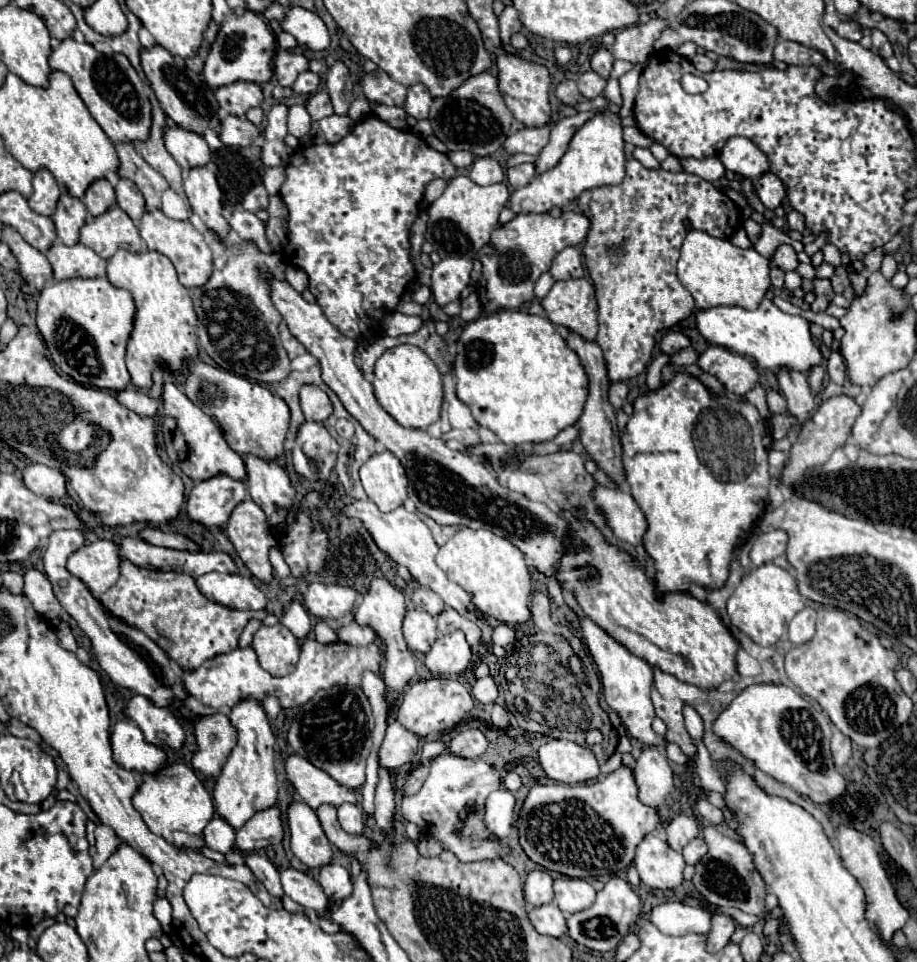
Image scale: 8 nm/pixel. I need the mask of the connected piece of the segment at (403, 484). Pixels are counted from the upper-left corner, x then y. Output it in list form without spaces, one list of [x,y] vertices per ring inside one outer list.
[[[391,451],[375,453],[359,469],[361,483],[369,499],[381,511],[393,511],[407,499],[407,475]]]

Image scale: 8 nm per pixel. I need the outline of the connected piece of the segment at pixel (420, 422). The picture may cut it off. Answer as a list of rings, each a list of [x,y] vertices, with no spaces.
[[[397,345],[377,359],[373,389],[379,405],[403,427],[427,429],[439,419],[443,403],[441,373],[427,353],[415,345]]]

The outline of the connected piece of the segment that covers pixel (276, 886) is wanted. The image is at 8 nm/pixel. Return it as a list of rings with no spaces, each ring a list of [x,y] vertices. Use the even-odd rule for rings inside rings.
[[[247,855],[245,857],[247,867],[255,873],[255,877],[265,885],[265,889],[275,895],[275,897],[283,897],[283,887],[281,887],[281,879],[279,879],[279,871],[273,867],[273,863],[269,863],[265,857],[261,855]]]

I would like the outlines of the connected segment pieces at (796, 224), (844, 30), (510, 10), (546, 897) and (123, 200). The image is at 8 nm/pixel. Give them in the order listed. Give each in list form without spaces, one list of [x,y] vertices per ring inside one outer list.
[[[789,211],[789,215],[787,215],[787,227],[791,229],[791,231],[803,231],[805,229],[805,217],[803,217],[803,213],[799,213],[799,211]]]
[[[845,19],[837,27],[837,33],[849,41],[859,41],[863,37],[863,27],[855,19]]]
[[[513,5],[505,7],[505,11],[499,15],[499,27],[501,27],[501,43],[503,45],[509,45],[511,35],[523,29],[523,25],[519,21],[519,15],[517,15]]]
[[[533,869],[525,877],[525,901],[529,905],[545,905],[553,901],[553,889],[551,889],[551,875],[541,869]]]
[[[119,177],[119,183],[115,185],[115,193],[117,193],[117,205],[133,219],[139,221],[143,211],[145,211],[145,199],[141,195],[141,191],[135,187],[135,183],[131,183],[125,177]]]

